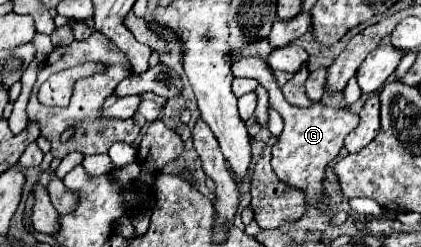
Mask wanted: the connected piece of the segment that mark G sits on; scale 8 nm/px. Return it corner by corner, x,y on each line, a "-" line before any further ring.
239,57
233,63
233,75
235,77
249,77
249,79
259,81
269,93
269,105
275,107
285,121
285,129
283,129
279,141
273,145
271,167
273,167
275,175
285,185
303,191
307,205
313,205
313,207
321,209
321,213
327,213
329,211
329,201
323,199
325,197
325,185
323,185
325,183
325,167
341,153
343,139
347,137
347,133
351,133
357,127
359,115
353,113
351,109
327,107
321,101
313,103
307,109
289,105
285,101
281,89
277,87
277,81
271,73
271,67
259,57
243,57
243,59

